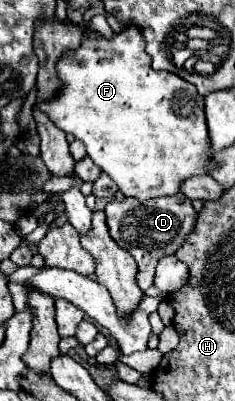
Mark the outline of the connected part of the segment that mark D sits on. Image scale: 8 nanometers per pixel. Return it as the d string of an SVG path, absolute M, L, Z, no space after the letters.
M183 193L151 199L147 203L139 203L137 199L131 199L131 197L125 197L123 201L113 199L111 203L107 203L105 213L107 213L107 225L113 239L117 241L119 247L129 251L131 257L137 261L137 269L139 269L137 285L141 291L147 291L147 287L153 285L155 265L159 263L161 257L175 253L183 245L185 237L193 231L195 219L197 219L197 213L191 201Z

